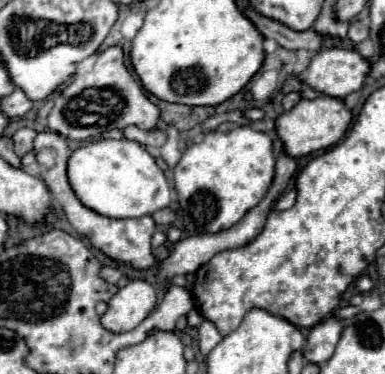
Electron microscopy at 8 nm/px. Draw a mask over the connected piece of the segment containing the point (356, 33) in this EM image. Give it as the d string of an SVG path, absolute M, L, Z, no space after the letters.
M350 21L348 39L352 39L354 43L360 43L360 41L368 39L368 25L366 25L366 21Z

